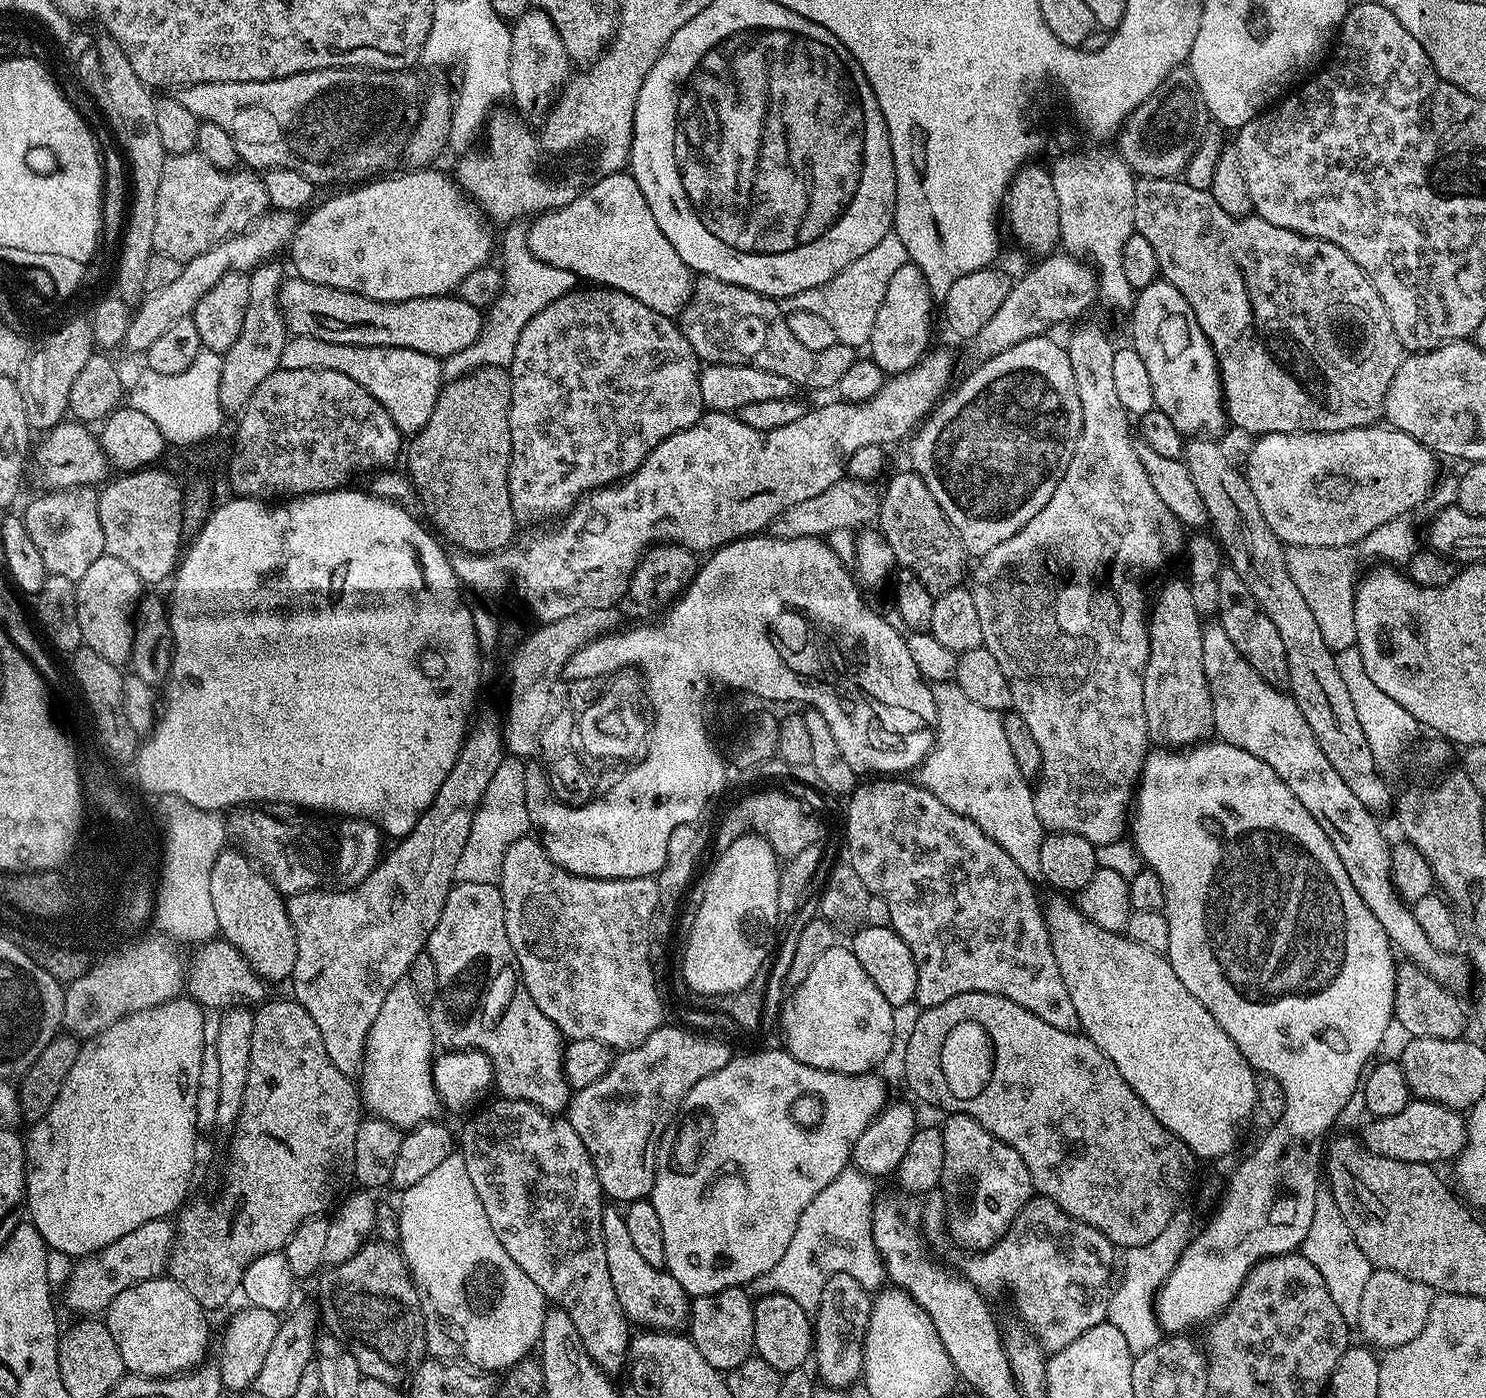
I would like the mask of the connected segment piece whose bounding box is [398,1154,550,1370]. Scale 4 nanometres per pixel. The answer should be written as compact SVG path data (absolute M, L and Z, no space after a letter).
M453 1154L446 1158L446 1162L442 1162L442 1166L438 1166L431 1174L426 1174L426 1178L422 1178L422 1182L418 1182L415 1186L403 1189L402 1196L404 1201L398 1204L400 1215L400 1238L399 1245L408 1261L408 1271L412 1273L413 1280L417 1281L422 1289L423 1295L432 1303L432 1308L444 1320L456 1324L456 1340L464 1347L464 1352L473 1360L473 1365L481 1364L481 1369L492 1370L488 1368L504 1368L509 1367L510 1360L517 1359L516 1352L524 1352L520 1354L528 1354L528 1352L537 1347L540 1343L540 1337L544 1335L544 1319L548 1313L550 1304L544 1298L544 1291L538 1286L534 1286L534 1282L530 1280L522 1270L522 1266L518 1266L518 1262L514 1262L514 1258L510 1258L510 1254L506 1254L506 1250L502 1246L502 1242L498 1242L498 1234L494 1232L491 1226L490 1218L486 1216L486 1210L482 1204L482 1198L478 1196L478 1190L474 1188L474 1182L470 1176L468 1169L468 1161L463 1155Z

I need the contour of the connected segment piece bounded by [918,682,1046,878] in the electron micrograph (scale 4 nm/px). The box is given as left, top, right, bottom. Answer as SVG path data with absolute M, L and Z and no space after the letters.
M955 682L937 683L936 743L918 769L919 783L946 802L950 810L970 818L985 832L1029 878L1040 876L1040 847L1046 835L1044 824L1034 806L1034 792L1029 781L1022 778L1018 762L1006 742L1001 713L978 706L966 698Z

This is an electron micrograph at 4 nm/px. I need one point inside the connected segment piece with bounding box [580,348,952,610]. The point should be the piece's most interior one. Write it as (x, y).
(716, 482)

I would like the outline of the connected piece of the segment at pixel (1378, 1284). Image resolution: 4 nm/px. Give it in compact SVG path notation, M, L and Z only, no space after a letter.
M1375 1269L1367 1279L1361 1309L1356 1316L1360 1332L1373 1344L1373 1349L1387 1350L1402 1346L1410 1342L1410 1338L1418 1338L1418 1334L1422 1334L1432 1309L1433 1299L1434 1289L1430 1286L1414 1278L1406 1278L1394 1270Z

